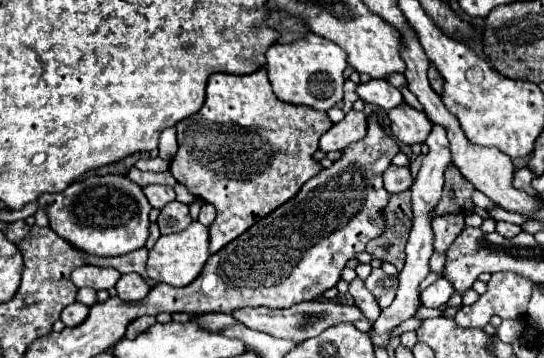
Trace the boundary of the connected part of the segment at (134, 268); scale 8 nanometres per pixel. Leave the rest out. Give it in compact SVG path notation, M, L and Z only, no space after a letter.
M145 247L139 251L133 251L129 255L117 255L117 257L95 257L95 255L83 253L83 259L87 259L89 265L115 267L121 274L139 273L143 279L147 279L147 283L151 287L155 287L155 281L149 279L147 271L145 271L145 261L147 261L147 249Z

